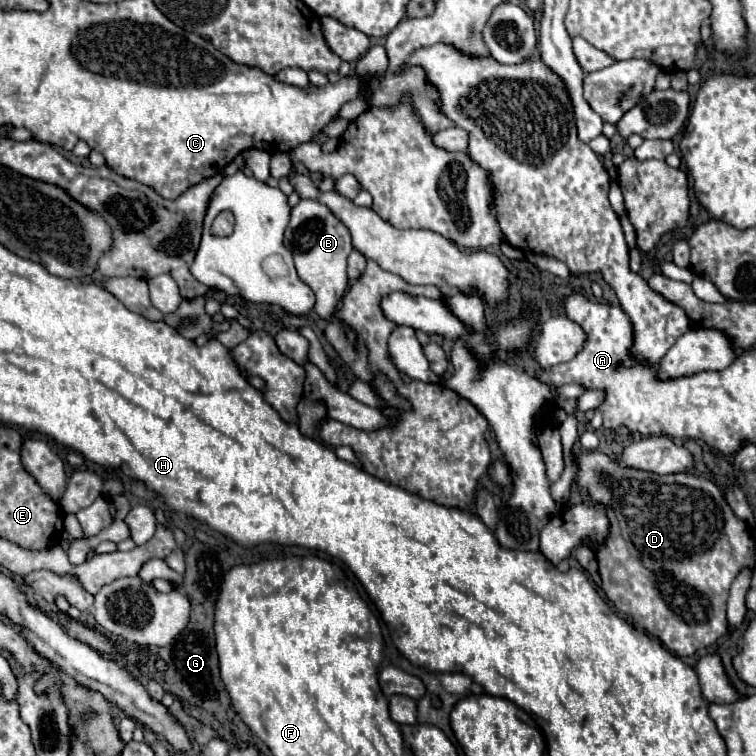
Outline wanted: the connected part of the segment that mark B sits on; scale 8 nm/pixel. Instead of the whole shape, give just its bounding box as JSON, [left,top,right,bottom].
[283,199,353,323]

